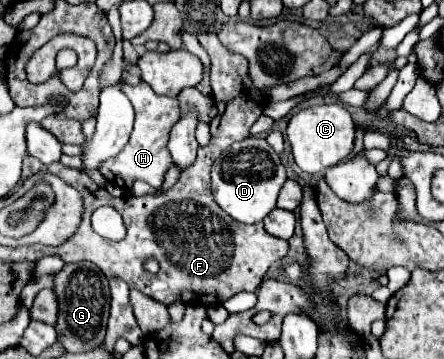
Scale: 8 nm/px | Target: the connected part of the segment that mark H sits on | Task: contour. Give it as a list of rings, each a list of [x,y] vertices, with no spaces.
[[[139,83],[137,87],[125,85],[123,91],[129,97],[129,101],[131,101],[131,105],[135,109],[135,127],[133,127],[131,139],[123,147],[123,151],[119,155],[111,157],[111,159],[105,159],[101,163],[101,167],[99,167],[99,171],[109,183],[115,183],[115,185],[119,185],[123,189],[131,189],[131,185],[135,181],[145,181],[153,189],[161,189],[167,167],[171,167],[171,163],[173,163],[171,155],[167,151],[167,139],[169,139],[171,127],[181,117],[177,99],[155,95],[155,91],[151,91],[151,87],[147,87],[147,83]]]

